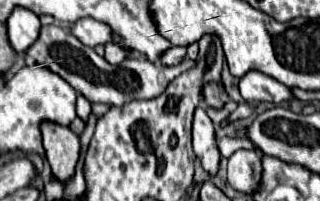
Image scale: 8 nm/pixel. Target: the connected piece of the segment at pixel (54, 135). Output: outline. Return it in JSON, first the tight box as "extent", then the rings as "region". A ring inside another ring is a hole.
{"extent":[41,122,81,184],"region":[[[45,122],[41,130],[43,130],[45,152],[47,152],[47,160],[51,164],[53,176],[61,184],[67,184],[73,178],[75,166],[79,162],[79,154],[81,154],[79,136],[71,128],[53,126],[51,122]]]}

